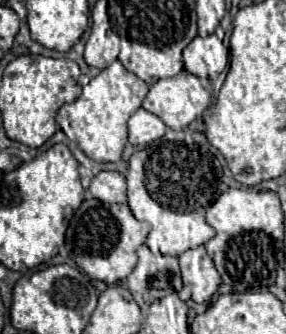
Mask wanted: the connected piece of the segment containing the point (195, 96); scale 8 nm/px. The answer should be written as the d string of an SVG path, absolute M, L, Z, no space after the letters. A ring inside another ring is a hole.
M182 70L172 78L162 78L156 84L150 86L150 92L146 94L142 108L156 114L168 128L172 130L184 130L192 120L202 116L202 112L210 106L212 100L212 90L210 86L204 86L204 80Z

